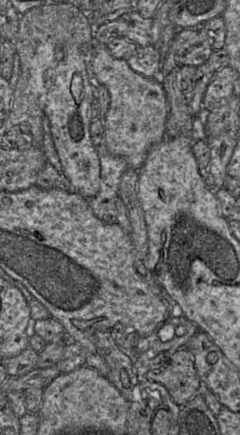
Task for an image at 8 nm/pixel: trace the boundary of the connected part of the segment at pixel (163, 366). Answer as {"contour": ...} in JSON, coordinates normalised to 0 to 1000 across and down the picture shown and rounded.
{"contour":[[[779,800],[654,814],[633,825],[608,874],[675,883],[750,936],[842,897],[804,816]]]}

